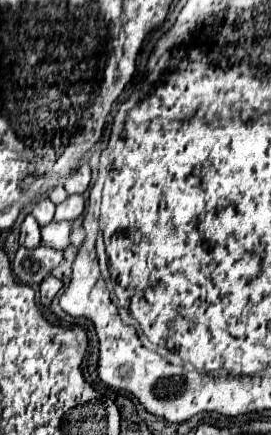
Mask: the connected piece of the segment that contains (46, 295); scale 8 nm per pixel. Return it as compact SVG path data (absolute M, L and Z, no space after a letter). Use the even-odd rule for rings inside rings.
M53 275L45 277L45 281L41 283L41 291L39 291L39 295L41 295L41 305L43 305L43 307L49 307L51 301L53 301L53 297L55 297L61 289L63 289L63 281L61 281L61 279L57 279L57 277L53 277Z

